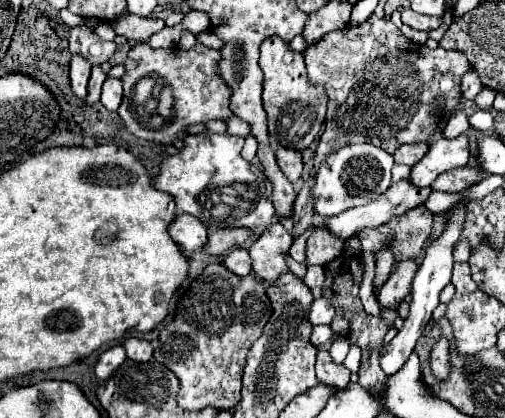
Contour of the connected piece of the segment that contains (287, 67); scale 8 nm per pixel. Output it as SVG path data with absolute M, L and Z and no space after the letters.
M270 37L260 45L260 69L264 73L264 111L268 115L268 133L282 147L306 149L316 139L326 117L328 97L322 87L306 81L304 55L292 51L280 37Z

